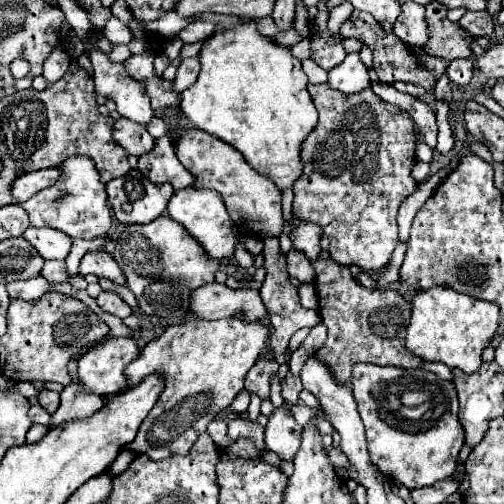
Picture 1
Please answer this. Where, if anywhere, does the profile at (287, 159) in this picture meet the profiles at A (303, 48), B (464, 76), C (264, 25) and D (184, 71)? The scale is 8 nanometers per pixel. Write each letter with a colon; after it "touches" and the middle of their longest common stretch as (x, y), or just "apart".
A: touches (294, 55)
B: apart
C: touches (259, 32)
D: touches (197, 76)

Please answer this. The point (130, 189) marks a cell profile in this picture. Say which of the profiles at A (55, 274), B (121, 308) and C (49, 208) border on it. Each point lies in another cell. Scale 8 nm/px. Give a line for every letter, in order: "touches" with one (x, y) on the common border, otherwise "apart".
A: apart
B: apart
C: touches (107, 200)

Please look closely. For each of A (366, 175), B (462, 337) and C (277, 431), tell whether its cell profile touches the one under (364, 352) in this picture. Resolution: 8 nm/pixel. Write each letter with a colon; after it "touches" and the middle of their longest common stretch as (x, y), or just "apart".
A: touches (338, 262)
B: touches (405, 335)
C: apart

